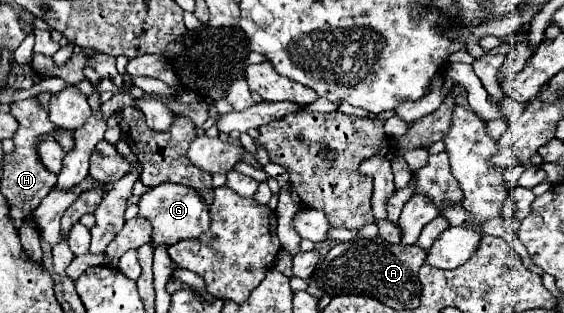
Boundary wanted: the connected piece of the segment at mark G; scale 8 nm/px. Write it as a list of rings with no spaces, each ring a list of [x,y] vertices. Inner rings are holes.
[[[162,182],[158,186],[152,186],[148,192],[140,196],[138,218],[146,218],[152,224],[152,240],[150,240],[152,248],[172,246],[180,240],[198,238],[210,228],[210,212],[204,198],[192,188],[172,182]]]

